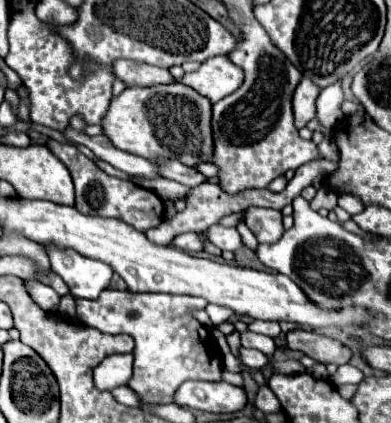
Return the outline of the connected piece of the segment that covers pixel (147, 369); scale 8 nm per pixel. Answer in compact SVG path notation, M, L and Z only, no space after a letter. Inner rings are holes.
M107 289L99 299L75 299L77 317L103 333L127 333L135 339L133 377L129 387L141 395L141 403L167 403L183 381L221 381L223 359L209 331L193 317L193 311L205 309L207 301L191 295L147 293L127 295L121 291L107 301Z

